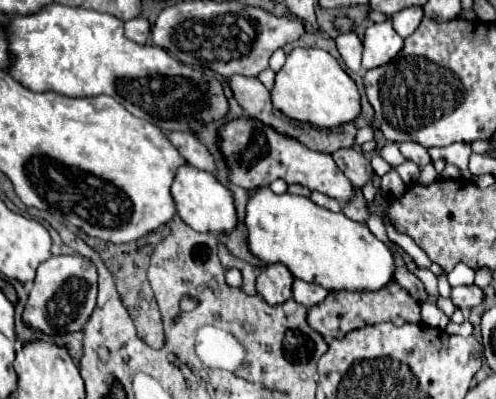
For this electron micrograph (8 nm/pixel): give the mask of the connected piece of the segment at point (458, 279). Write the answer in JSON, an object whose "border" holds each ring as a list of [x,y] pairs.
{"border":[[[458,264],[450,274],[448,274],[448,282],[452,286],[470,286],[474,282],[474,270],[468,268],[466,264]]]}

